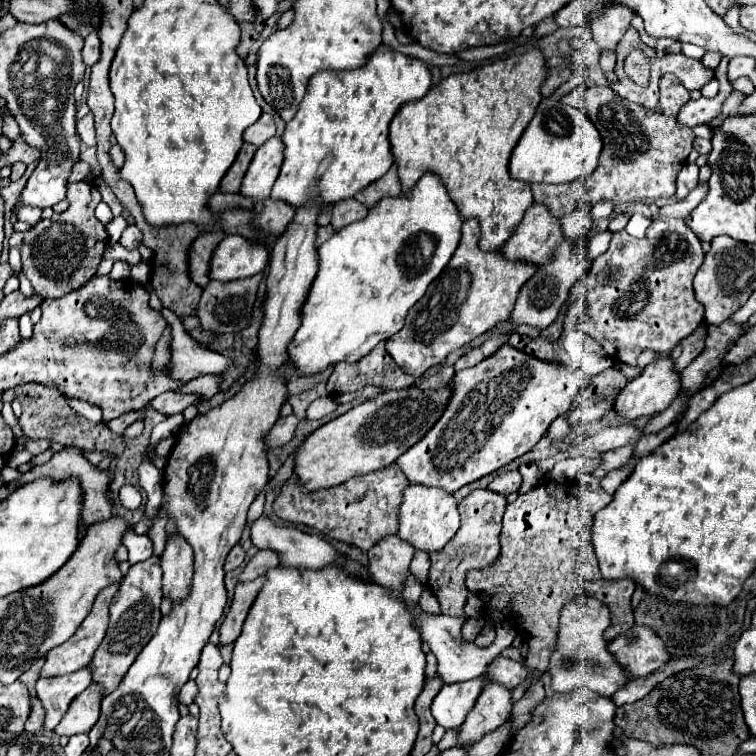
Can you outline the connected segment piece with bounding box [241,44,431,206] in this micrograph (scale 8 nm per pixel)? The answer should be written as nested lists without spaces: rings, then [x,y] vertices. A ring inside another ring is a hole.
[[[387,44],[377,46],[367,62],[355,70],[321,70],[313,74],[299,110],[295,118],[287,122],[283,136],[273,136],[257,148],[245,174],[241,194],[253,200],[263,200],[271,192],[271,198],[285,200],[291,206],[301,206],[315,194],[319,194],[325,204],[355,196],[357,190],[363,190],[369,182],[381,178],[393,164],[389,122],[399,106],[409,100],[419,100],[429,88],[429,64],[397,52]],[[327,154],[333,154],[335,160],[323,168],[321,162]]]

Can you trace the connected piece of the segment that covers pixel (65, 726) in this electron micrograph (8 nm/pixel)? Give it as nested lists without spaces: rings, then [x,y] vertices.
[[[97,682],[89,686],[89,690],[81,692],[69,706],[69,714],[59,722],[55,732],[59,736],[73,736],[79,732],[89,732],[99,718],[99,702],[103,698],[103,690]]]

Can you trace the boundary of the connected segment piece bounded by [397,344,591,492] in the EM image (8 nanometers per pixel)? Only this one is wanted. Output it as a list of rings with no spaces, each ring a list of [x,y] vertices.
[[[505,344],[477,366],[465,368],[455,374],[453,394],[441,418],[415,446],[411,446],[405,454],[397,458],[397,466],[411,482],[421,482],[425,486],[441,486],[443,490],[455,492],[461,486],[479,480],[481,476],[487,476],[529,452],[543,438],[549,424],[571,408],[571,402],[577,392],[589,382],[591,376],[585,376],[581,370],[571,370],[567,364],[535,358],[519,348],[513,348],[511,344]]]

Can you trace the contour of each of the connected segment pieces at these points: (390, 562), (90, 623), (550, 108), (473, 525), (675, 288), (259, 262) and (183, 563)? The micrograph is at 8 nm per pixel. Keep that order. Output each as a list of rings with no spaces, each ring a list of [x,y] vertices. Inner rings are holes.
[[[397,534],[383,536],[369,552],[369,572],[387,588],[403,588],[415,548]]]
[[[115,582],[115,584],[107,586],[107,588],[101,592],[101,596],[97,596],[93,610],[91,610],[89,616],[81,622],[81,626],[77,628],[77,632],[75,632],[67,642],[63,642],[61,646],[55,646],[55,648],[51,648],[51,650],[47,652],[47,656],[45,656],[45,666],[43,666],[43,670],[41,670],[41,676],[71,674],[71,672],[75,672],[75,670],[87,666],[87,664],[93,660],[93,654],[95,654],[97,646],[99,646],[99,644],[103,642],[103,638],[105,638],[105,632],[107,632],[107,626],[109,626],[109,606],[111,606],[111,602],[113,602],[113,598],[115,598],[117,592],[119,592],[119,584]]]
[[[543,98],[537,108],[537,116],[525,128],[511,154],[509,174],[515,180],[525,180],[531,184],[573,182],[577,178],[589,176],[597,168],[601,148],[603,144],[601,136],[597,134],[597,128],[579,108],[567,106],[555,98]]]
[[[487,488],[473,490],[459,504],[461,528],[457,530],[457,534],[441,550],[429,554],[431,568],[427,576],[427,588],[439,600],[443,614],[453,616],[453,618],[465,618],[463,608],[469,596],[469,588],[465,586],[467,572],[485,568],[489,566],[489,562],[493,562],[493,558],[497,558],[499,532],[501,532],[501,520],[503,520],[505,508],[507,508],[507,500],[501,494],[493,494]]]
[[[673,216],[655,218],[653,224],[649,226],[645,238],[635,238],[635,236],[627,234],[625,230],[615,232],[613,238],[611,238],[609,250],[607,250],[605,254],[601,254],[599,258],[593,260],[591,270],[589,270],[587,276],[583,278],[583,288],[585,288],[585,294],[587,294],[587,298],[589,298],[589,310],[587,310],[585,318],[581,318],[581,322],[579,322],[579,330],[583,330],[585,334],[589,334],[591,338],[595,338],[595,340],[605,348],[605,352],[607,352],[613,360],[623,360],[623,362],[627,362],[627,364],[631,364],[631,366],[637,364],[637,356],[639,356],[645,348],[651,348],[651,350],[655,350],[655,352],[659,352],[659,354],[669,354],[669,352],[671,352],[671,350],[673,350],[673,348],[675,348],[675,346],[677,346],[685,336],[689,336],[689,334],[691,334],[691,332],[693,332],[693,330],[703,322],[705,306],[697,300],[695,290],[693,290],[693,278],[695,278],[699,266],[703,264],[703,256],[705,256],[705,254],[703,254],[701,242],[699,242],[699,238],[695,236],[695,232],[687,226],[685,218],[673,218]]]
[[[229,234],[221,240],[221,246],[213,252],[211,280],[239,280],[249,278],[265,270],[269,262],[269,252],[261,242],[247,240],[239,234]]]
[[[169,536],[167,546],[161,554],[163,568],[163,596],[177,604],[187,598],[193,580],[193,550],[179,536]]]

